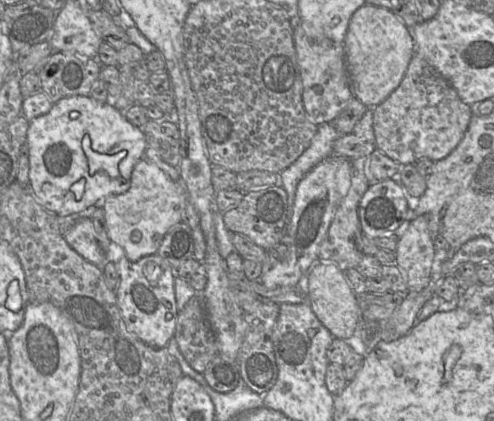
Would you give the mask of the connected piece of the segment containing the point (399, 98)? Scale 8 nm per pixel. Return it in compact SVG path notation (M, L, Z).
M415 52L399 86L373 109L376 148L404 165L424 157L437 162L459 145L472 115L473 107L463 102L452 85Z

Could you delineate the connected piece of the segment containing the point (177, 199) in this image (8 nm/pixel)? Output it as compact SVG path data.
M145 157L134 166L130 181L130 187L125 193L109 195L99 200L96 206L104 208L110 241L121 246L130 261L137 261L157 254L164 236L175 224L181 222L187 196L183 181L172 180Z

